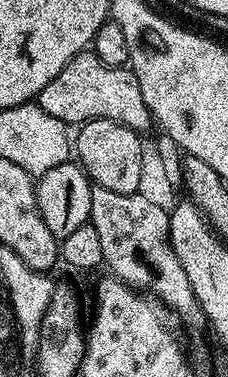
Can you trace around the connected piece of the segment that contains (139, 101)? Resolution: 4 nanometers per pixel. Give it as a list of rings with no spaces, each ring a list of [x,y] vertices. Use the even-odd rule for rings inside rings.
[[[91,50],[78,52],[65,70],[61,70],[61,74],[39,92],[37,103],[45,114],[53,114],[53,118],[68,126],[86,124],[88,120],[112,120],[143,134],[153,124],[151,112],[130,67],[109,66]]]

